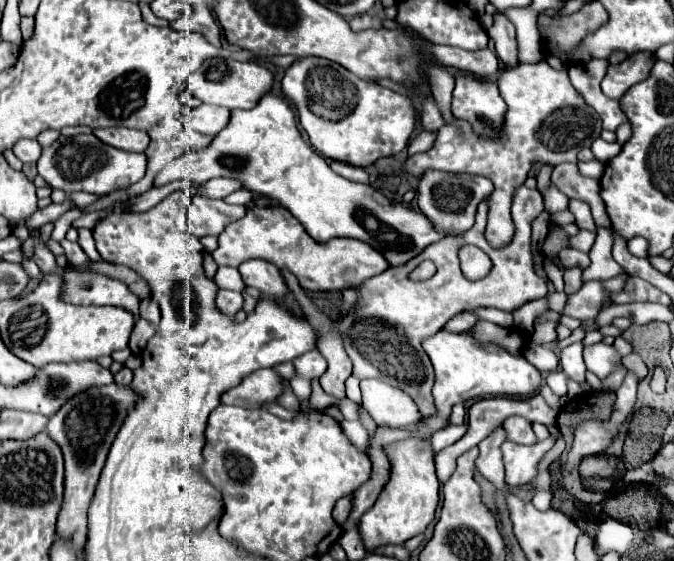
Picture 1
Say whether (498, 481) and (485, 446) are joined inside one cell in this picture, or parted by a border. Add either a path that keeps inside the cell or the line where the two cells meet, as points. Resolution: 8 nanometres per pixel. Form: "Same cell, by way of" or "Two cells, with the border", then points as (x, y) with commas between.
Same cell, by way of (486, 468)

